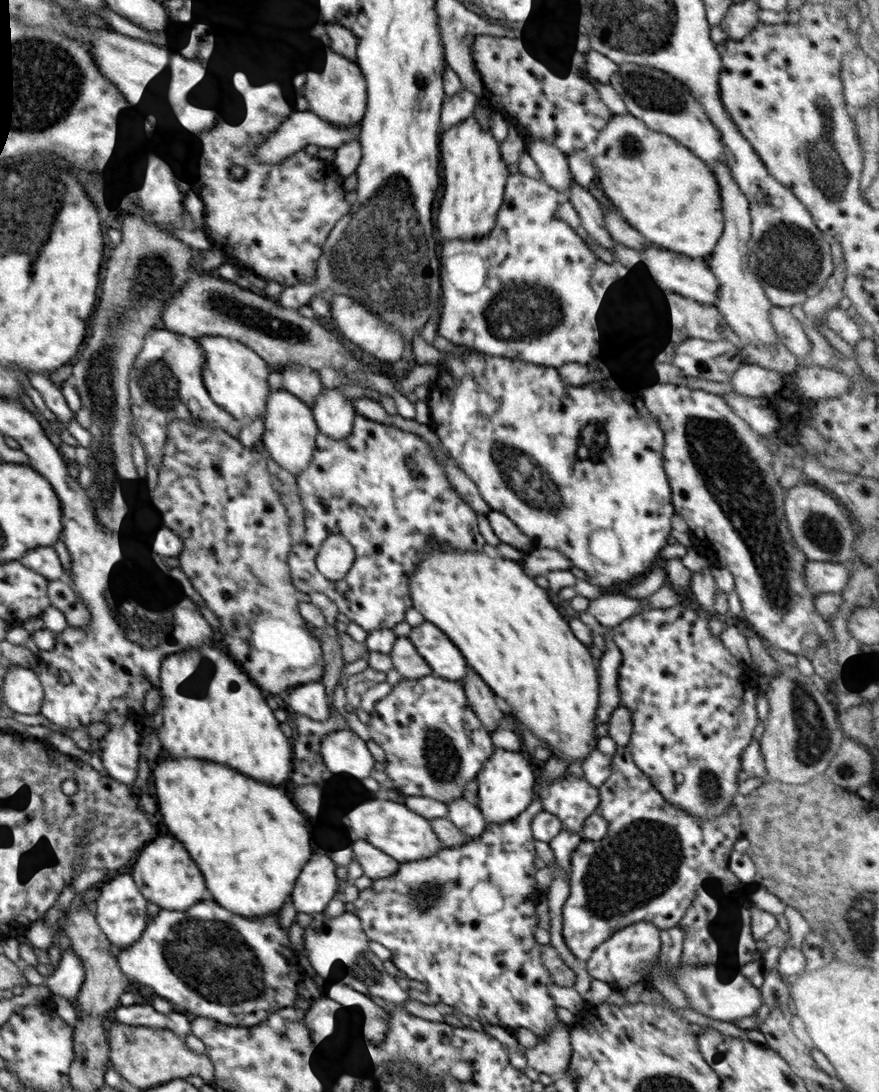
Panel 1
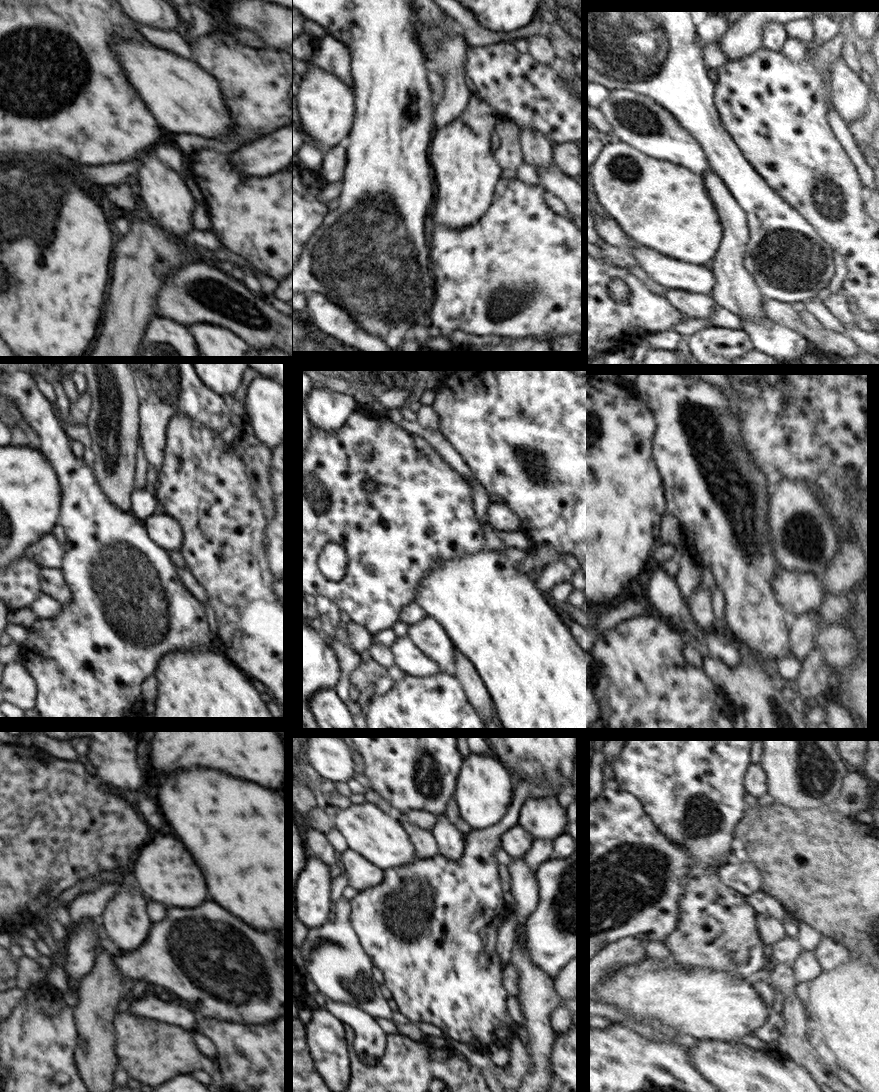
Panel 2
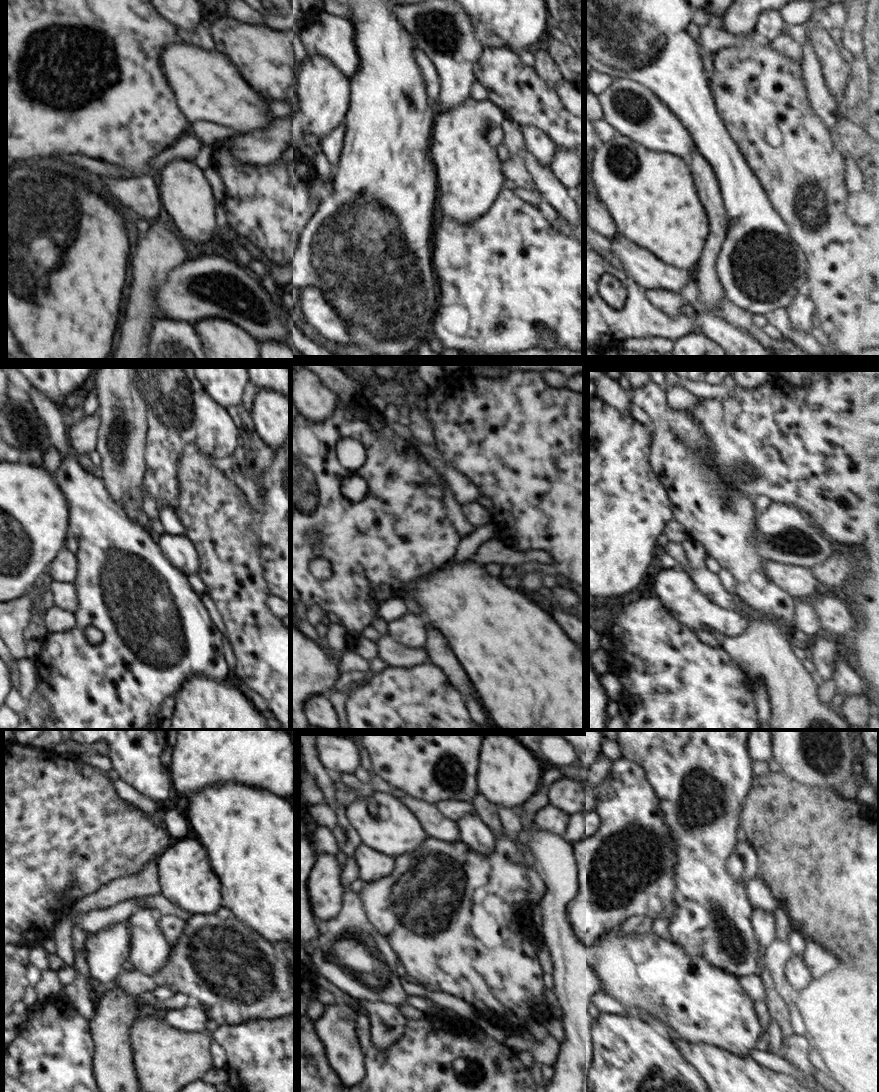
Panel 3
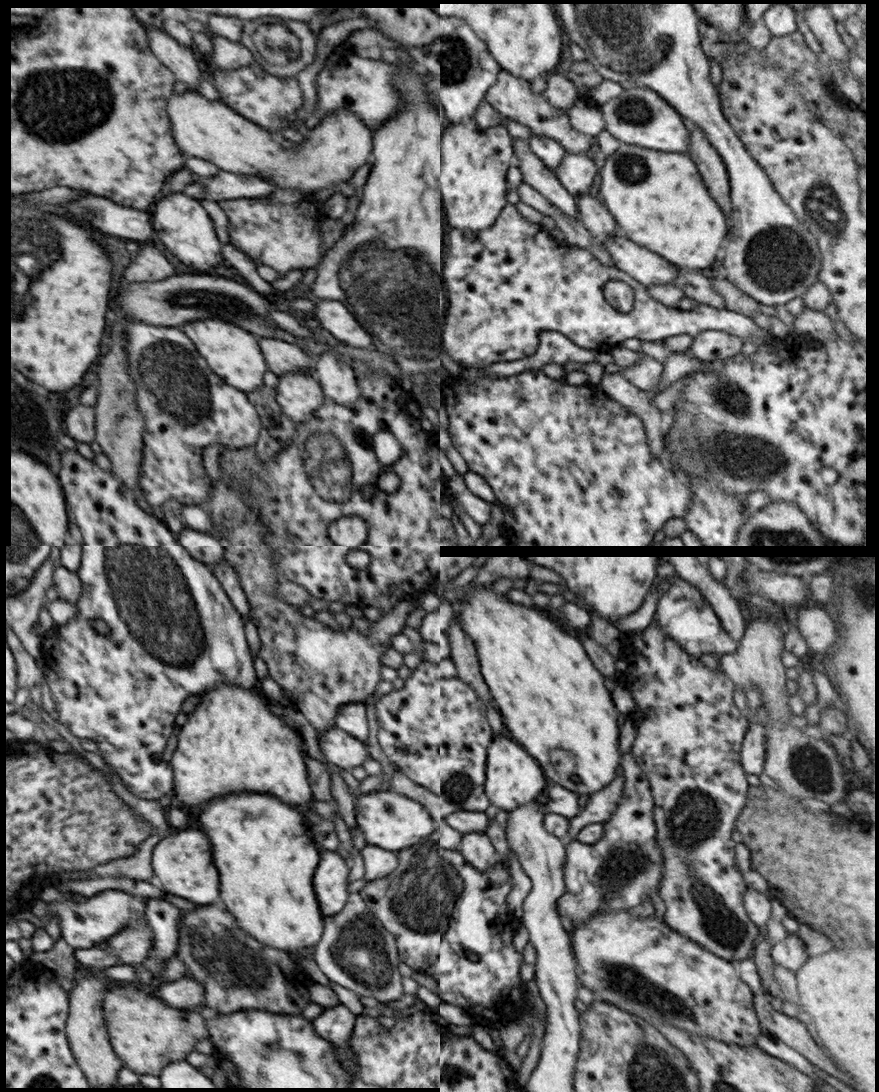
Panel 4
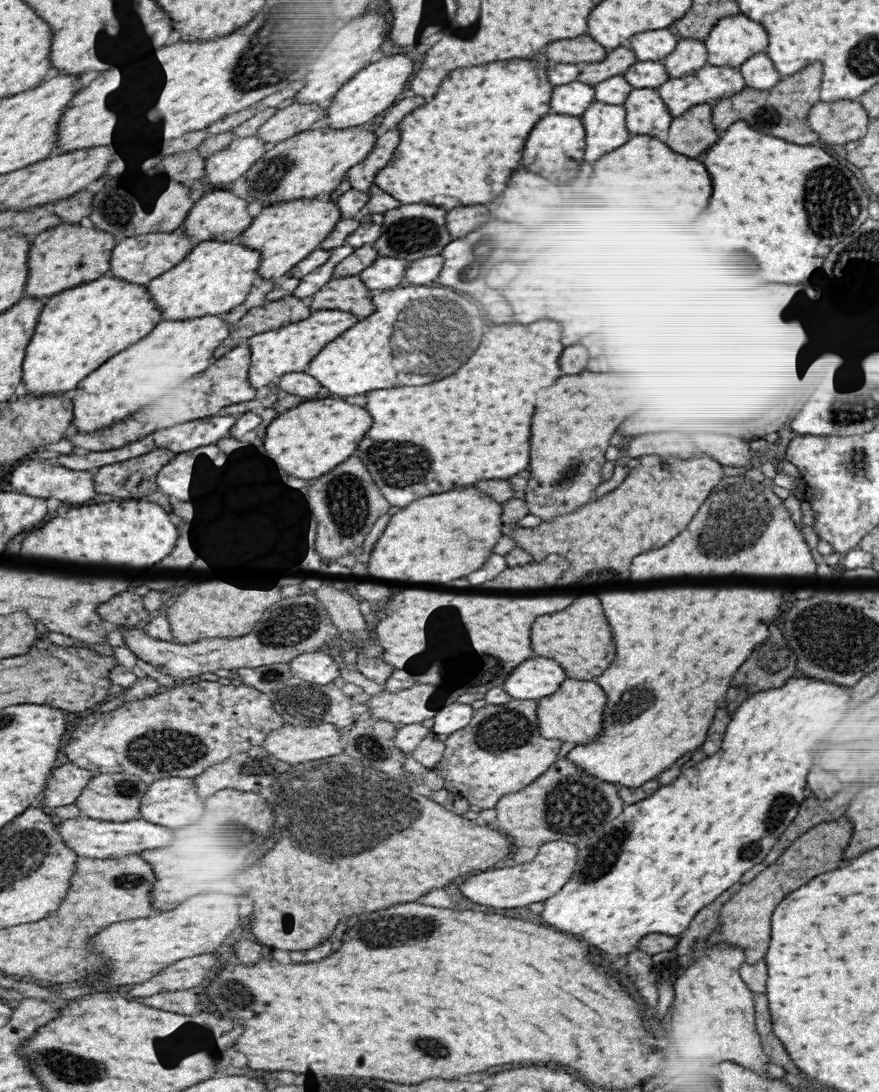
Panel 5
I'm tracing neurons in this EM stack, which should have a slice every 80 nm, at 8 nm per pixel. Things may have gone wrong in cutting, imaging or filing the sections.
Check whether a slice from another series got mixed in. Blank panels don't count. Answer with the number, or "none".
5

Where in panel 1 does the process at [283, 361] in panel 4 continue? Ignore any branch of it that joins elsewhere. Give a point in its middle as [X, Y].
[303, 382]

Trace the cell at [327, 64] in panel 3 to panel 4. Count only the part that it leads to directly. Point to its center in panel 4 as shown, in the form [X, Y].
[207, 130]

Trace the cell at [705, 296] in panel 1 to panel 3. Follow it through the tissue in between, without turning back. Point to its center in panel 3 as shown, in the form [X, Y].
[647, 271]

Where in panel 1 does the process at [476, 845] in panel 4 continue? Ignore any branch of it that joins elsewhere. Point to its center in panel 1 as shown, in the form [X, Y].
[471, 820]

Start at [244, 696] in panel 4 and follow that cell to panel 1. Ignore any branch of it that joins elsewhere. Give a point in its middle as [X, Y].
[213, 712]

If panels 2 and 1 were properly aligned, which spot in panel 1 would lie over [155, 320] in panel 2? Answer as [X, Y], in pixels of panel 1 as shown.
[149, 334]

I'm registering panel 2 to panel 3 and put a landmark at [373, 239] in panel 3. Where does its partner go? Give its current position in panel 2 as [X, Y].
[375, 246]

